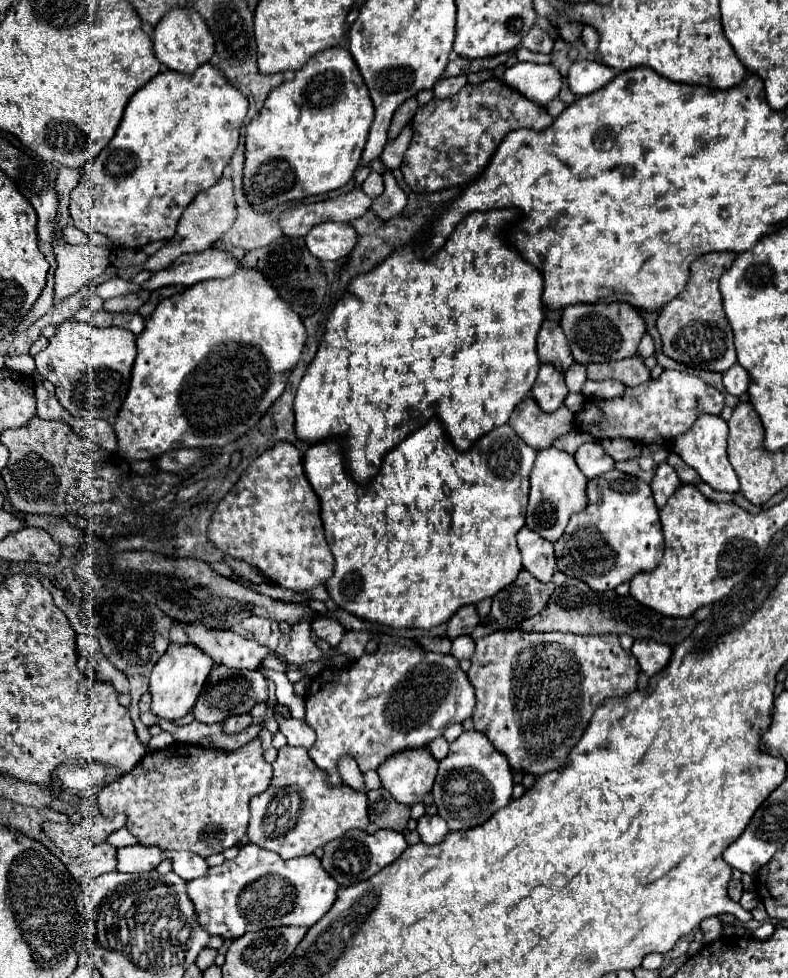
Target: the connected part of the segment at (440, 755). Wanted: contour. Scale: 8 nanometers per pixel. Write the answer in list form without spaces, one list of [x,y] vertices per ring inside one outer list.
[[[438,737],[438,739],[434,739],[434,741],[428,745],[428,749],[430,749],[430,753],[440,761],[440,759],[444,759],[446,753],[448,753],[448,741],[446,741],[444,737]]]

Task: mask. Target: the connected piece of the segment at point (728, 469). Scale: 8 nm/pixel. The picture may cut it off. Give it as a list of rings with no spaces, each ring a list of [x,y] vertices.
[[[700,413],[700,417],[694,421],[694,425],[684,433],[684,437],[678,437],[672,441],[672,449],[700,475],[704,483],[708,483],[716,491],[734,493],[734,483],[738,483],[738,475],[734,467],[728,461],[728,425],[720,415]]]

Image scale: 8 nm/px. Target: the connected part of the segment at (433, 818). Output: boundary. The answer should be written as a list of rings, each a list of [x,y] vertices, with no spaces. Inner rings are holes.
[[[424,815],[418,819],[416,831],[420,833],[420,839],[428,845],[434,845],[436,841],[442,841],[444,835],[448,833],[446,821],[440,815]]]

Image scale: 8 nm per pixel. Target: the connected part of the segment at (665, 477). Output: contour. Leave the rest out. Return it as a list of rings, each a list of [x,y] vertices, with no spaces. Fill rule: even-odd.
[[[662,463],[658,469],[656,469],[656,475],[650,483],[652,487],[652,493],[654,493],[654,501],[656,501],[656,507],[662,509],[662,505],[666,505],[668,497],[680,487],[680,479],[676,475],[676,471],[668,465],[668,463]]]

